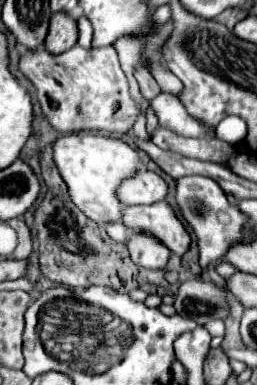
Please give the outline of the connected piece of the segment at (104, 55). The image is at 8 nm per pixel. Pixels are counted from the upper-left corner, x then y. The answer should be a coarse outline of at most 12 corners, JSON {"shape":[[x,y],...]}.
{"shape":[[114,47],[24,51],[60,133],[126,135],[140,115]]}

